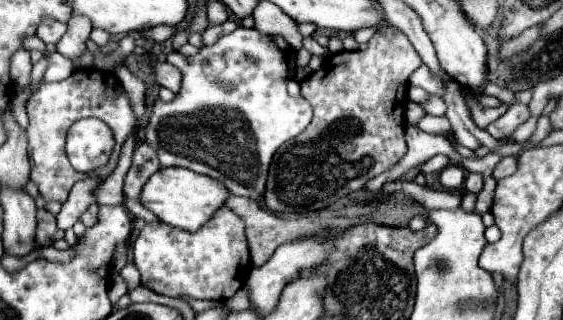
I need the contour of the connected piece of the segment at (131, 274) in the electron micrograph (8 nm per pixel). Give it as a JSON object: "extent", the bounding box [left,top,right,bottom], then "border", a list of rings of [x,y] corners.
{"extent":[120,262,140,290],"border":[[[128,262],[128,264],[122,268],[120,276],[128,282],[128,288],[130,288],[130,290],[140,284],[140,272],[138,272],[138,268],[136,268],[134,262]]]}

